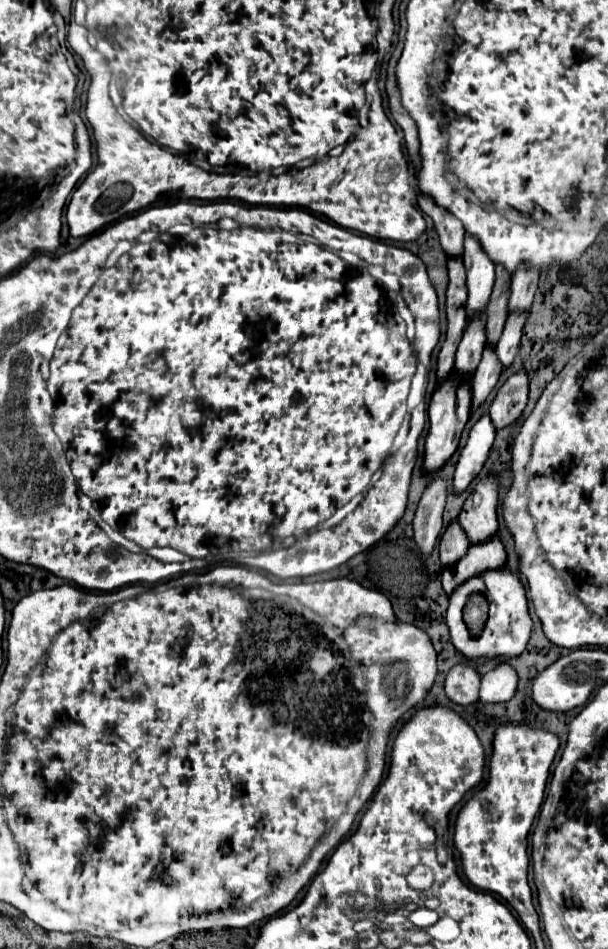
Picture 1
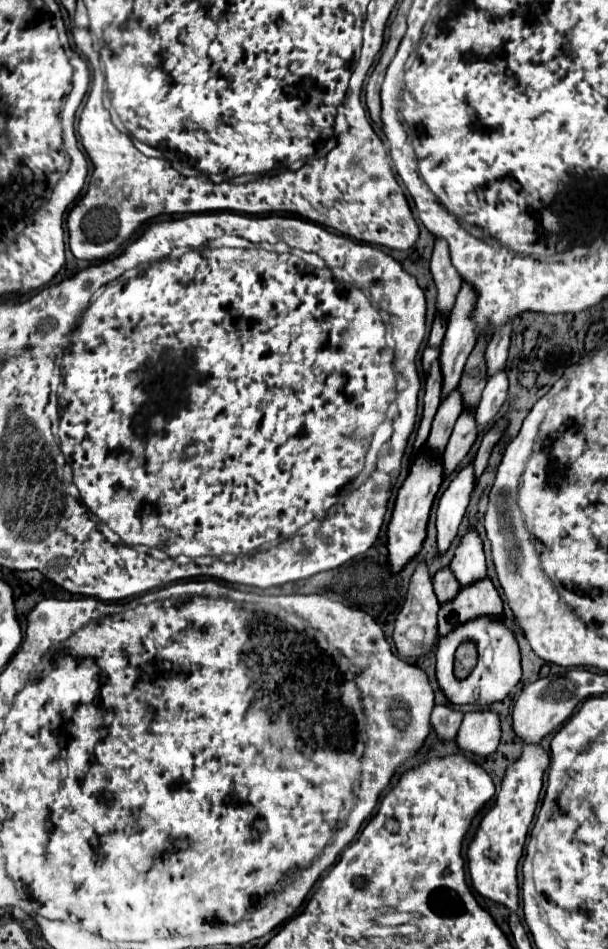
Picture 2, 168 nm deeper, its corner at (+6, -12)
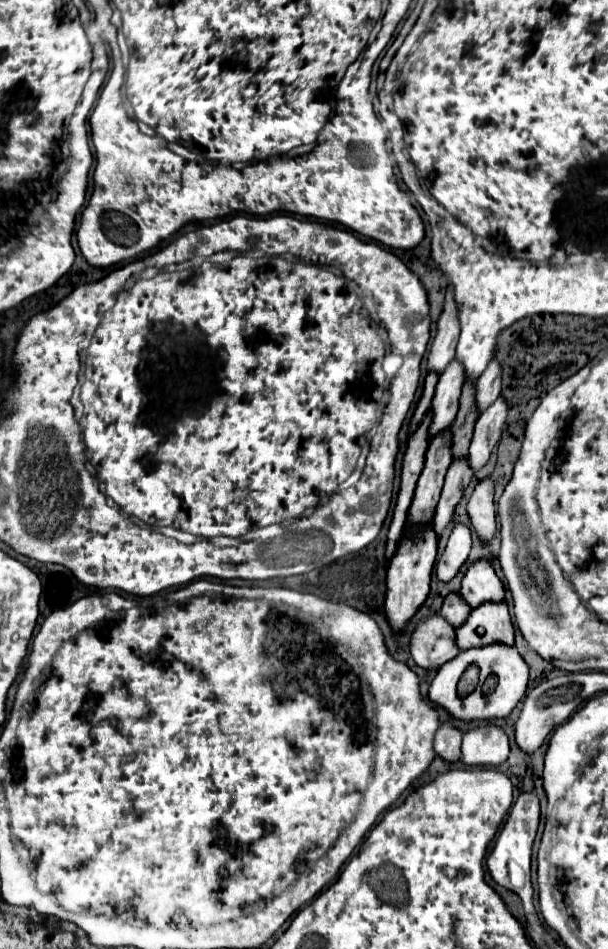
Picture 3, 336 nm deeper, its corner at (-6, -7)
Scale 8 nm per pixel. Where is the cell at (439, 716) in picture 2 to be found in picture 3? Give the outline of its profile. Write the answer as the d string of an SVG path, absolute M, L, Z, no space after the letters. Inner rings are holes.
M451 720L443 722L437 738L435 738L435 752L437 756L445 758L447 762L455 762L461 756L461 740L463 740L463 732L451 724Z

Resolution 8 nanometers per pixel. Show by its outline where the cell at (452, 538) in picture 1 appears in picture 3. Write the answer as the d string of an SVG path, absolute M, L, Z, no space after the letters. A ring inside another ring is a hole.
M451 592L445 596L443 606L441 606L441 614L453 624L459 626L461 622L465 622L465 614L469 614L469 604L461 598L459 592Z

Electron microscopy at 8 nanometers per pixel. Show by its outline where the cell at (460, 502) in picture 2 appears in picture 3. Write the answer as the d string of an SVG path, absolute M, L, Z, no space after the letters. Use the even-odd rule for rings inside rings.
M457 522L451 530L443 558L439 558L437 562L437 578L443 582L451 580L467 560L469 550L471 550L471 528L465 526L463 522Z

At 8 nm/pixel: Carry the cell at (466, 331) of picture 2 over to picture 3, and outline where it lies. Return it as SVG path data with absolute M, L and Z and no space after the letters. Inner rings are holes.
M457 358L449 362L445 372L439 376L435 396L433 396L433 422L429 428L429 436L437 434L451 426L457 410L459 410L459 396L465 382L465 370Z

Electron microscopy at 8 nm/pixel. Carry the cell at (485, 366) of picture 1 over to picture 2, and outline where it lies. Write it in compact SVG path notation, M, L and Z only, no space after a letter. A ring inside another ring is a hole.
M463 413L455 423L451 439L443 453L443 477L449 477L461 465L461 461L471 451L475 439L477 439L475 417L473 413Z

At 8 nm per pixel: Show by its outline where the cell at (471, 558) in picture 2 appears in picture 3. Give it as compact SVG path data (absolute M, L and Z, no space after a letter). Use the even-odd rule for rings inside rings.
M475 560L461 582L461 598L469 606L479 606L481 602L501 602L505 600L505 590L501 580L497 578L489 560Z

